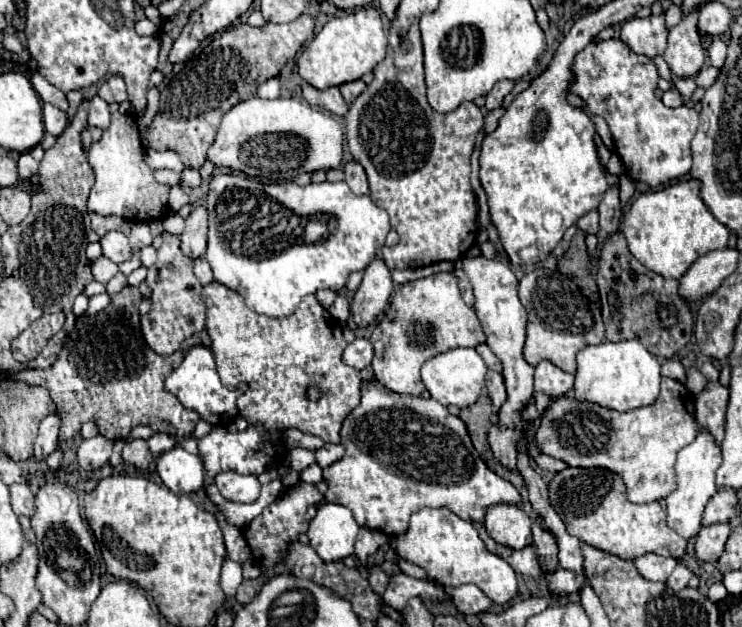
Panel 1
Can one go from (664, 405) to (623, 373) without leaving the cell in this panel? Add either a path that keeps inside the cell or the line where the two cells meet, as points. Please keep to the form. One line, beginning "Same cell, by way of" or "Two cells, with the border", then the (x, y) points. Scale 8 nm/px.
Two cells, with the border (575, 398), (578, 401), (595, 403), (612, 411), (633, 411), (634, 409), (651, 405), (656, 401), (659, 395), (661, 377)

